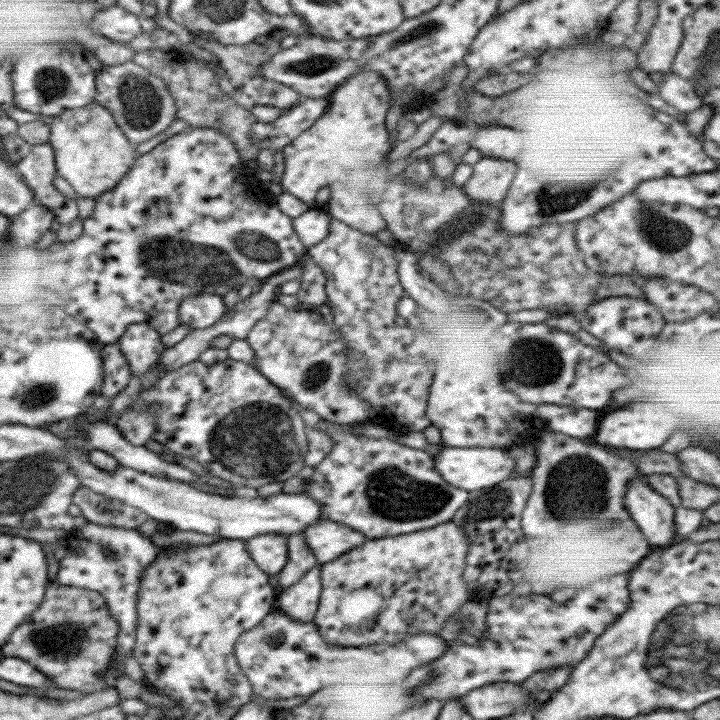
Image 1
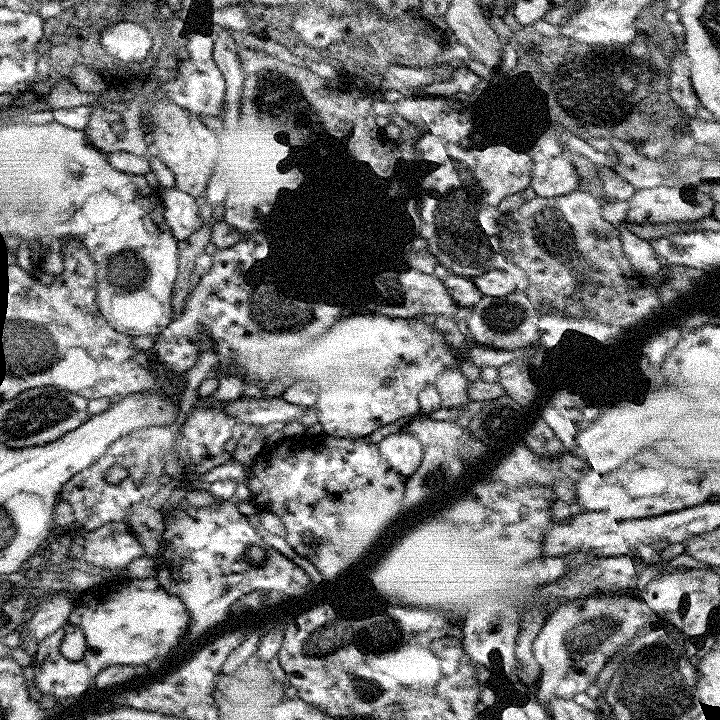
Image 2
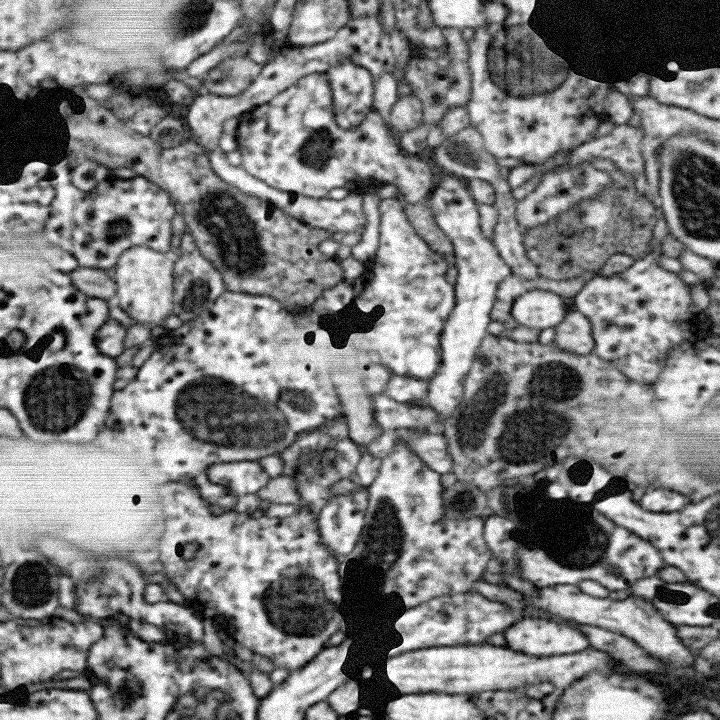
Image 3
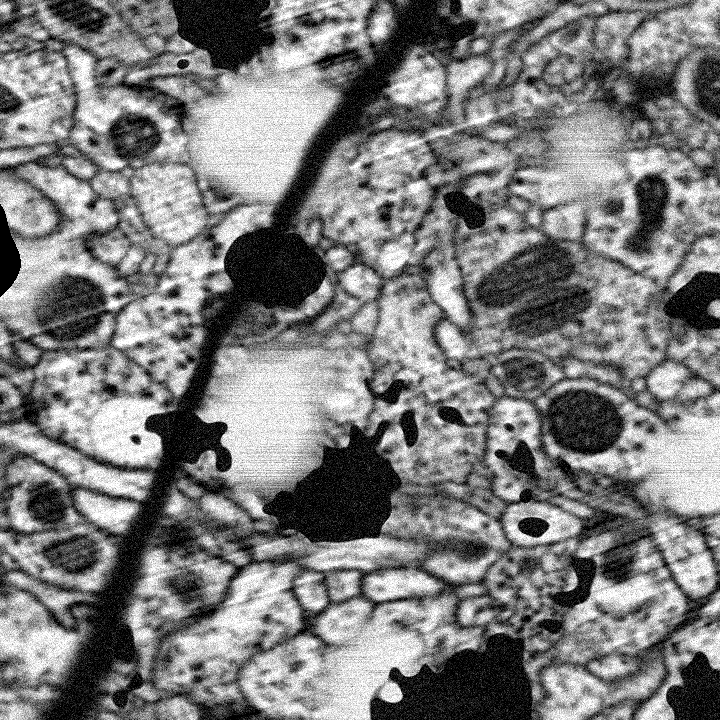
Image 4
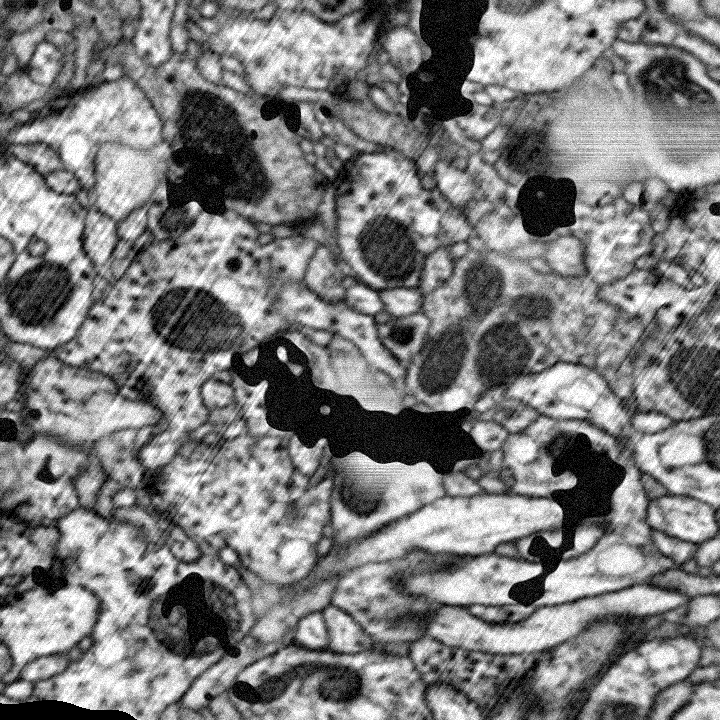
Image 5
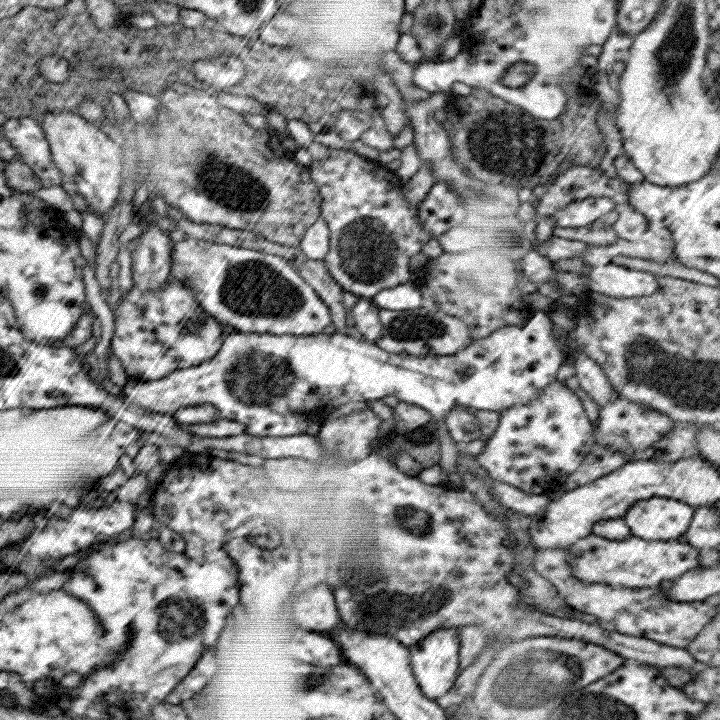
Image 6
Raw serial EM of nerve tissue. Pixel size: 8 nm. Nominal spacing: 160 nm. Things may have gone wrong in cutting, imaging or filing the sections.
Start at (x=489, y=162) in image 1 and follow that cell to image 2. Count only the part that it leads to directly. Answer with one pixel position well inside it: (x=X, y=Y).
(x=665, y=205)

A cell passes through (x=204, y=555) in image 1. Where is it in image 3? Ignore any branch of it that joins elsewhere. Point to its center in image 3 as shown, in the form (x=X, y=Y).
(x=454, y=620)

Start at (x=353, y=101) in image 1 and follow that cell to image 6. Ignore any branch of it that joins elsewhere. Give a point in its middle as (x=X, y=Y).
(x=374, y=231)

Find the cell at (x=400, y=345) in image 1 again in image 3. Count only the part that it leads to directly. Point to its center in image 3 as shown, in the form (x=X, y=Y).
(x=408, y=554)

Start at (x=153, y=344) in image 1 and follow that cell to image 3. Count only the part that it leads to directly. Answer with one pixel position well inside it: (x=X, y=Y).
(x=269, y=582)

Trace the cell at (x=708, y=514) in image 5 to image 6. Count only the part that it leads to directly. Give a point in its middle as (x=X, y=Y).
(x=653, y=519)

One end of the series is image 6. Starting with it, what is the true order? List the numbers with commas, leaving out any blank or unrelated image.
6, 2, 5, 3, 4, 1

